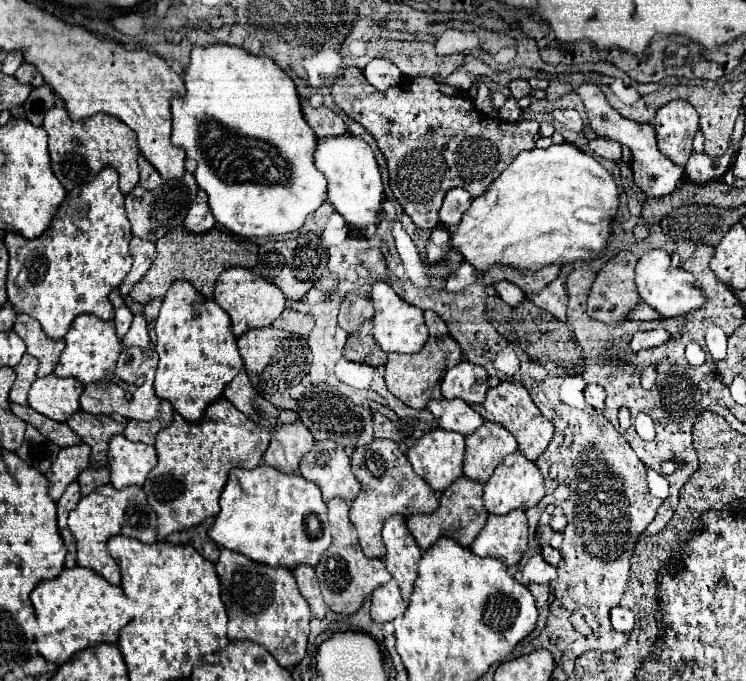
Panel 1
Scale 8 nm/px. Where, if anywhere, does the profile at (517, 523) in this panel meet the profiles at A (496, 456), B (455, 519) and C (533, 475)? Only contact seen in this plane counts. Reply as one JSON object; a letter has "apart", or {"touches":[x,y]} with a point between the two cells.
{"A":"apart","B":{"touches":[479,531]},"C":{"touches":[507,512]}}

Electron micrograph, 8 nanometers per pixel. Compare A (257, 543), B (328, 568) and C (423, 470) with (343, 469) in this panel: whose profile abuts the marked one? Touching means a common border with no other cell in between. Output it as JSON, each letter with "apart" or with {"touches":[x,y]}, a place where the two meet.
{"A":{"touches":[316,483]},"B":{"touches":[338,497]},"C":"apart"}

